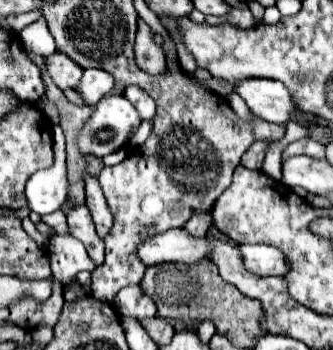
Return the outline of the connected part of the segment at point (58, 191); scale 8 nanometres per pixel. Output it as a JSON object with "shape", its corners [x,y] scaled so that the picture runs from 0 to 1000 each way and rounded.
{"shape":[[[180,357],[159,360],[162,474],[108,491],[78,526],[84,594],[120,617],[168,606],[204,566],[198,514],[198,411]]]}

